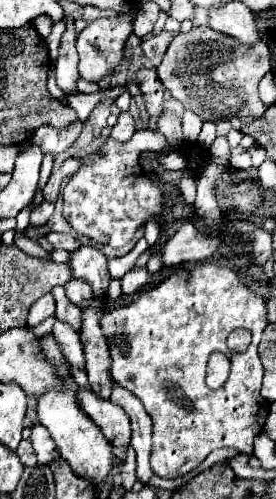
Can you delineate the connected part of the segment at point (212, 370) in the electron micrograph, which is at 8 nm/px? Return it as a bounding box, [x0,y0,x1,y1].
[206,352,226,388]

